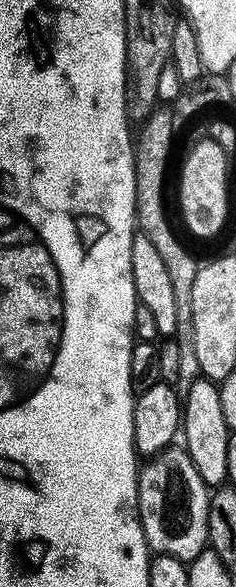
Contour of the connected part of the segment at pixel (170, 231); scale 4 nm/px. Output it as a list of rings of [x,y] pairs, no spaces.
[[[155,111],[141,126],[142,134],[136,137],[136,156],[134,170],[138,180],[138,215],[137,228],[148,239],[152,239],[156,251],[164,259],[164,264],[172,274],[172,283],[176,286],[176,304],[179,325],[176,326],[176,340],[180,347],[180,381],[176,388],[179,394],[192,391],[195,382],[200,379],[200,359],[196,359],[196,319],[192,319],[192,287],[196,287],[196,275],[200,268],[197,261],[184,246],[178,242],[174,229],[170,226],[170,217],[166,214],[166,172],[170,169],[170,156],[174,153],[174,125],[176,118],[173,112]]]

